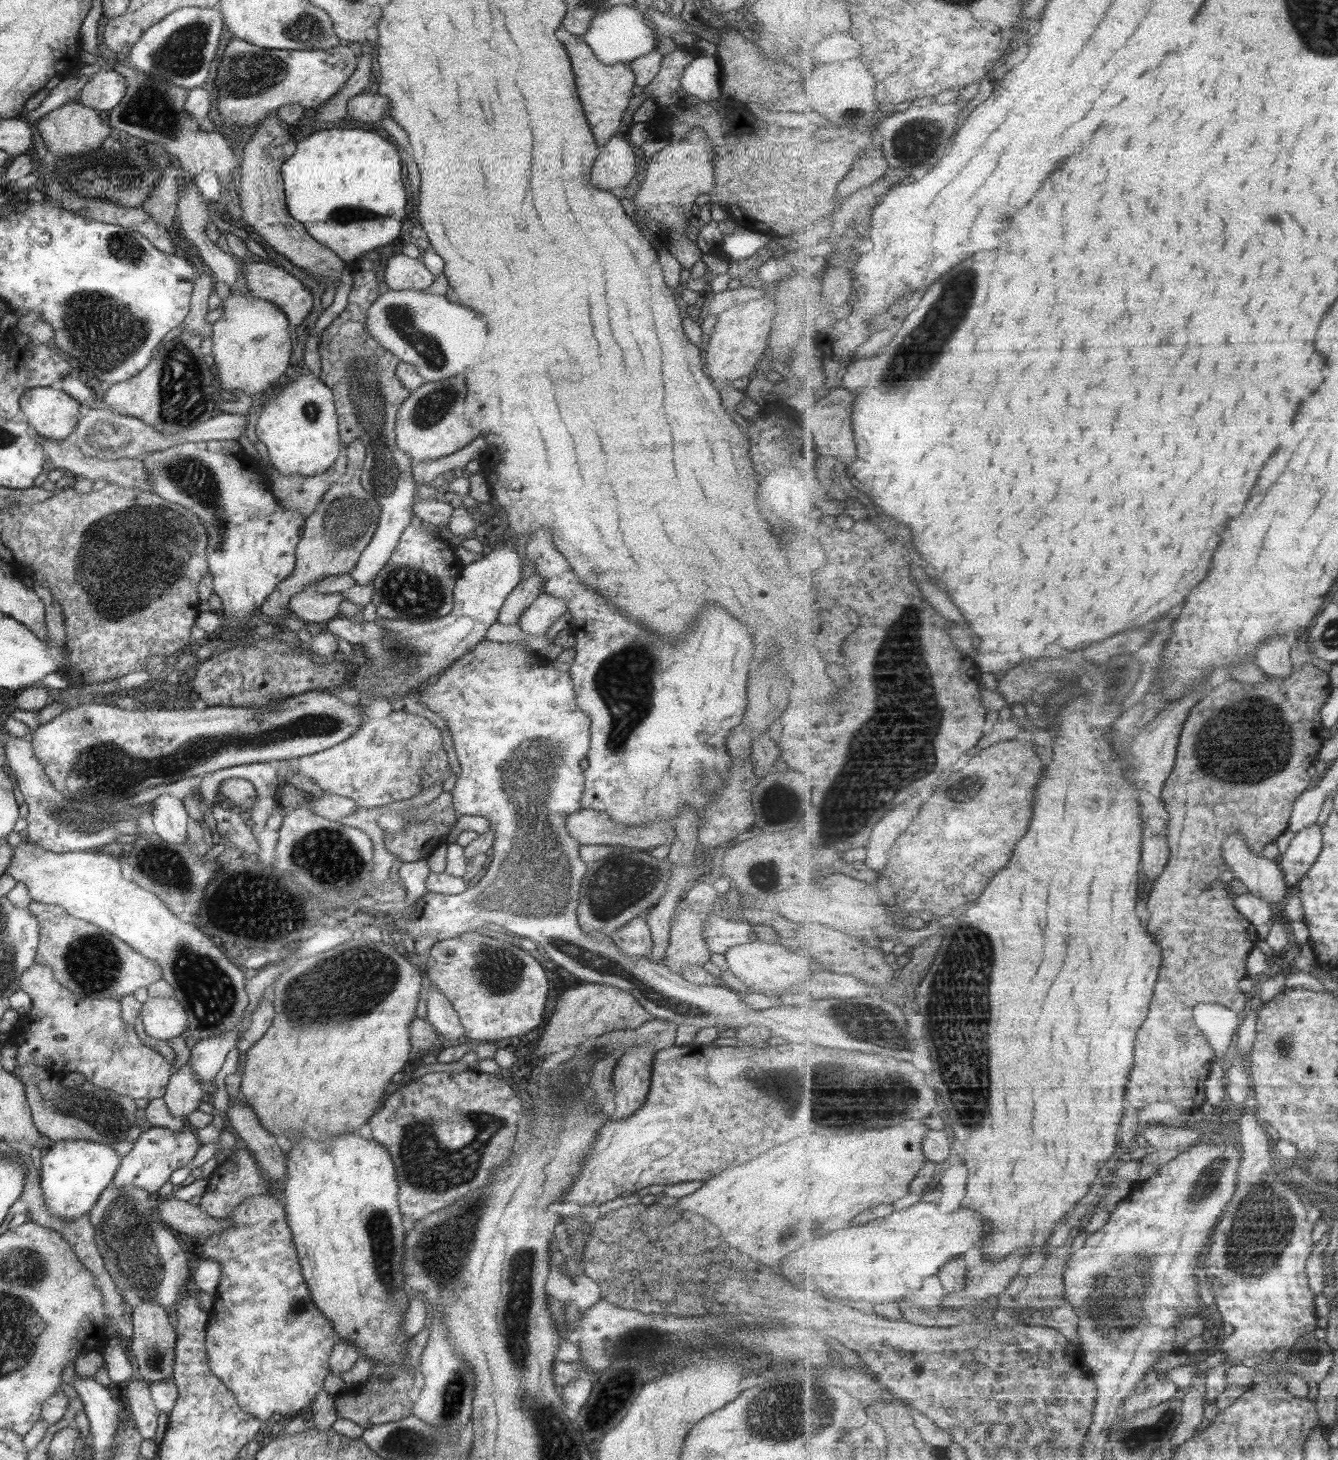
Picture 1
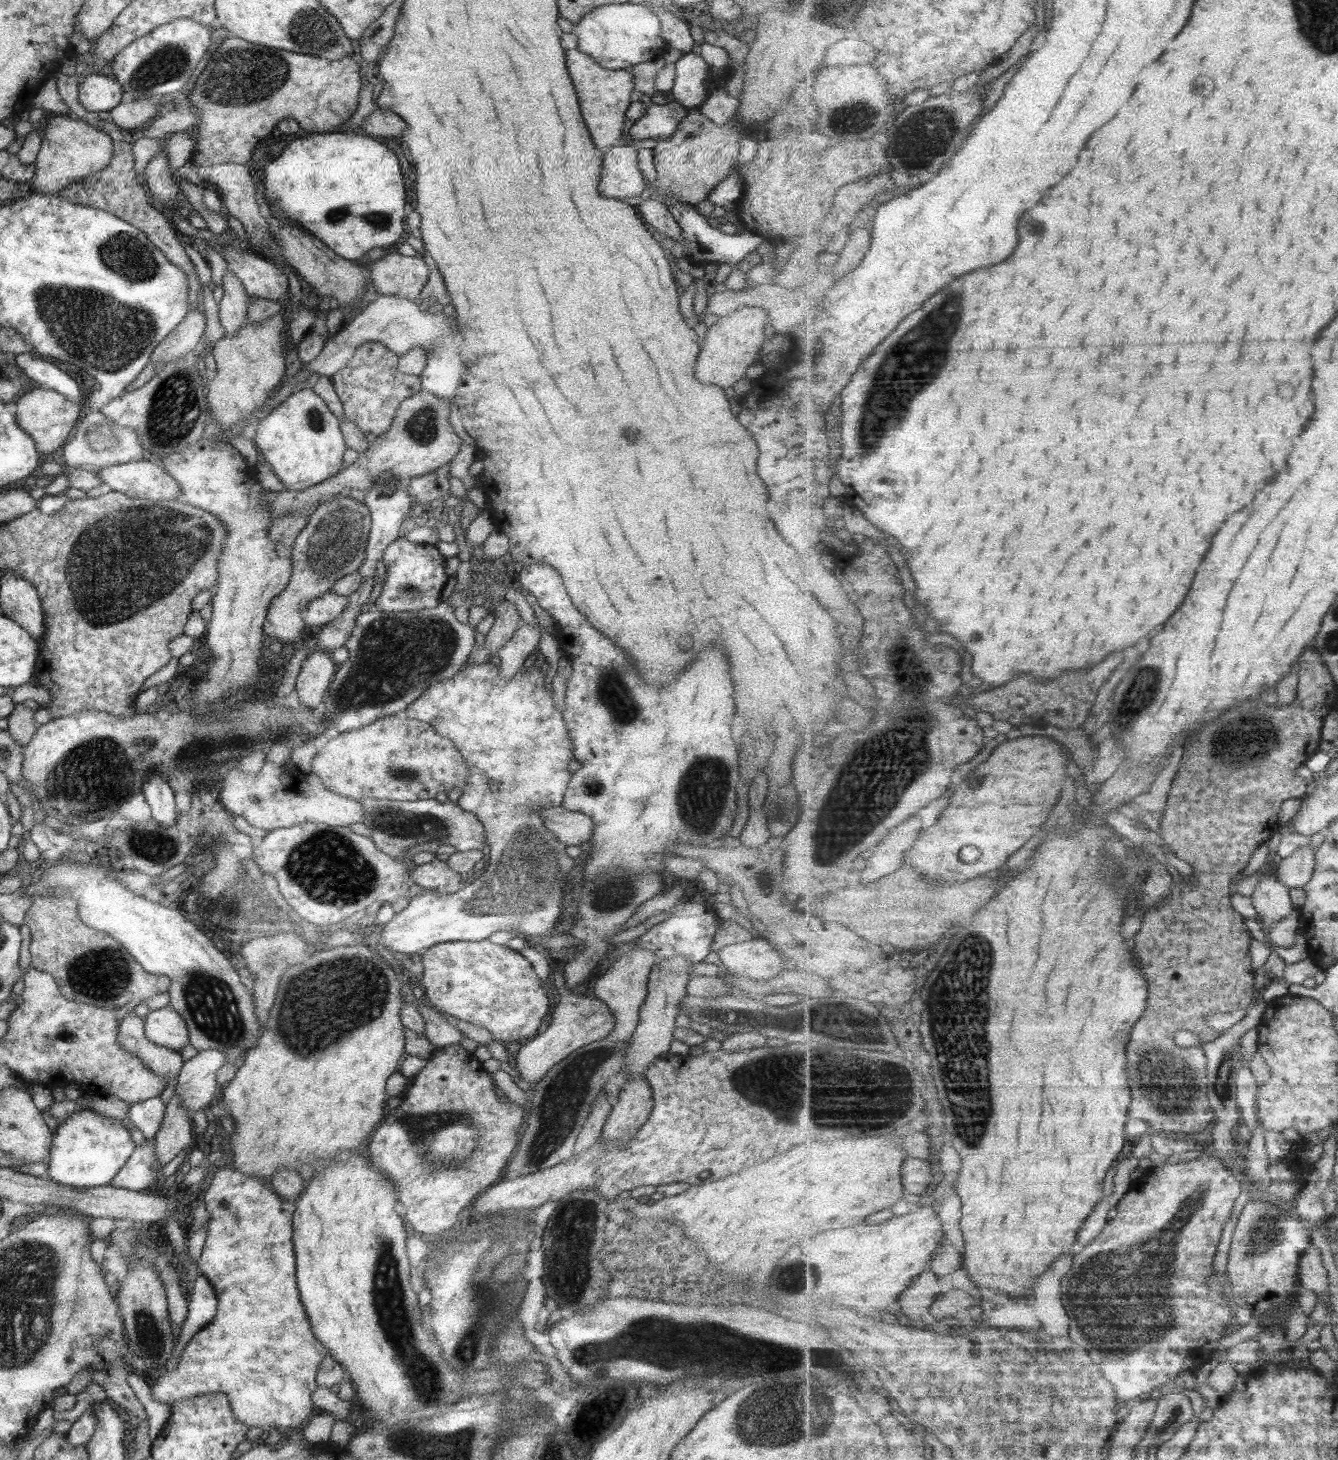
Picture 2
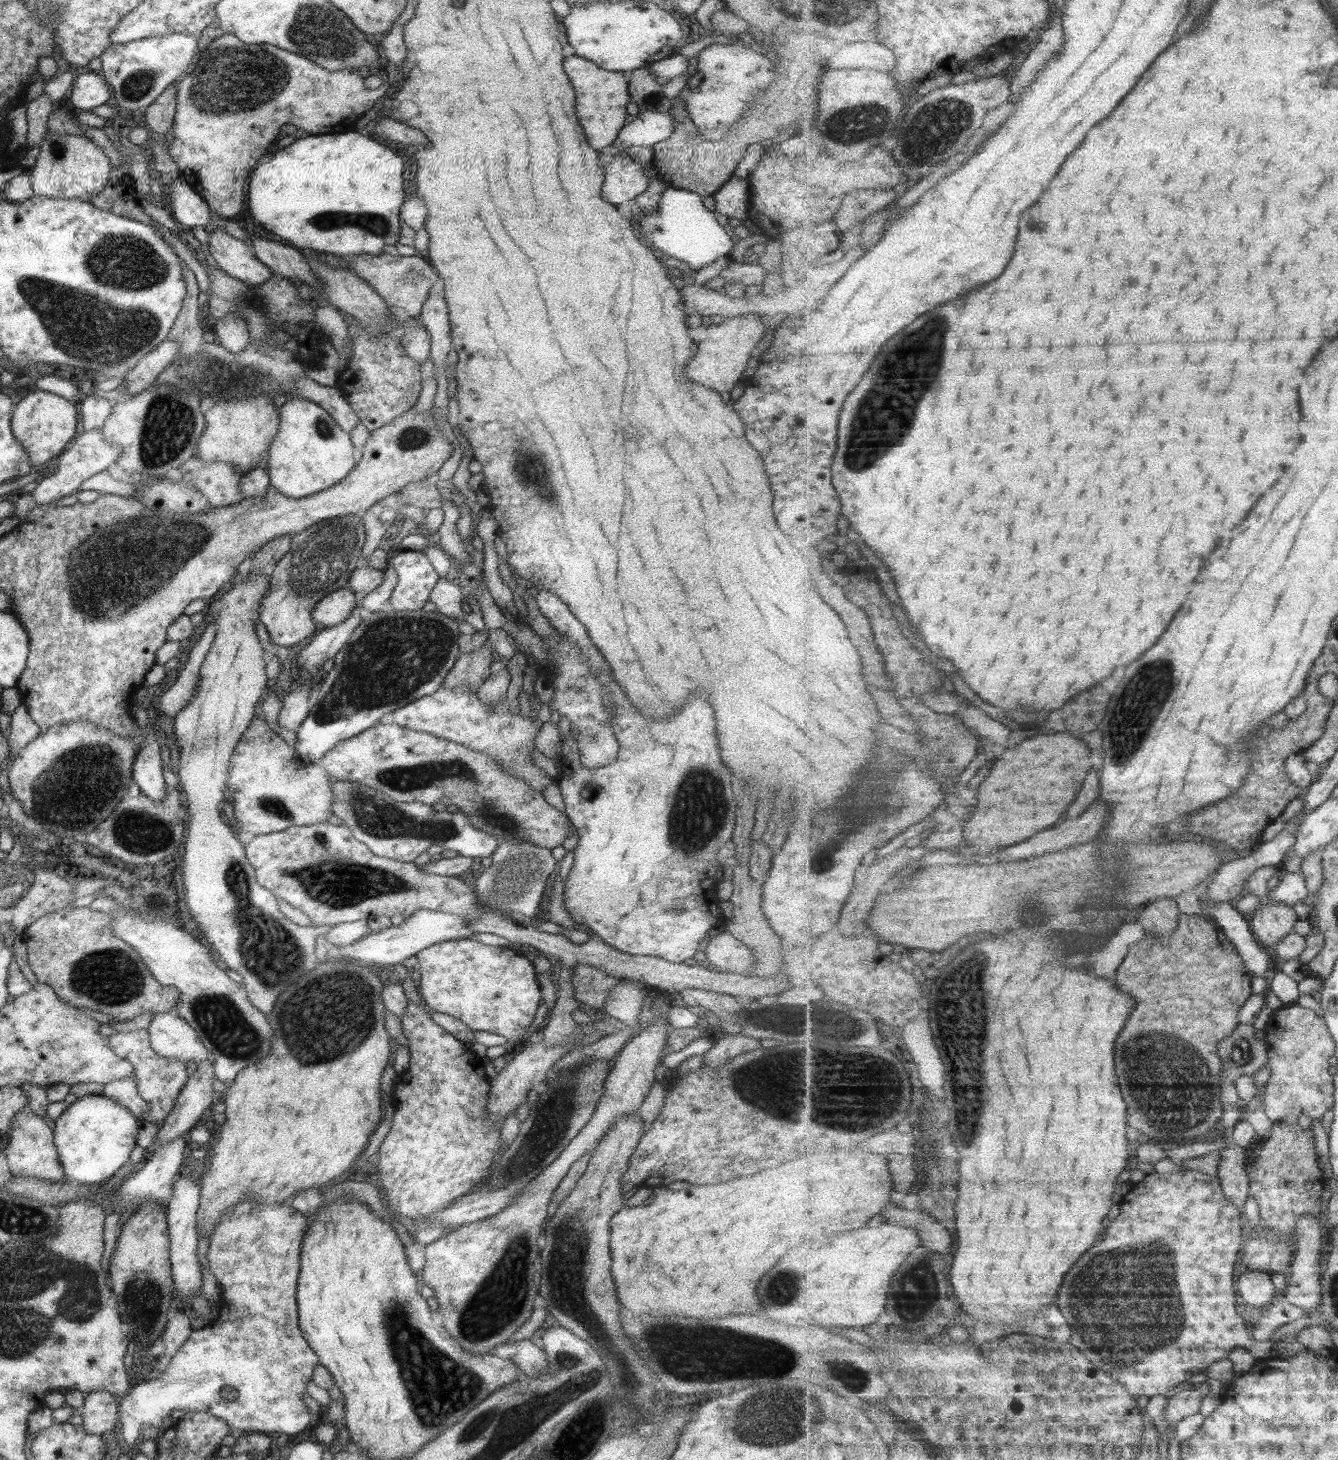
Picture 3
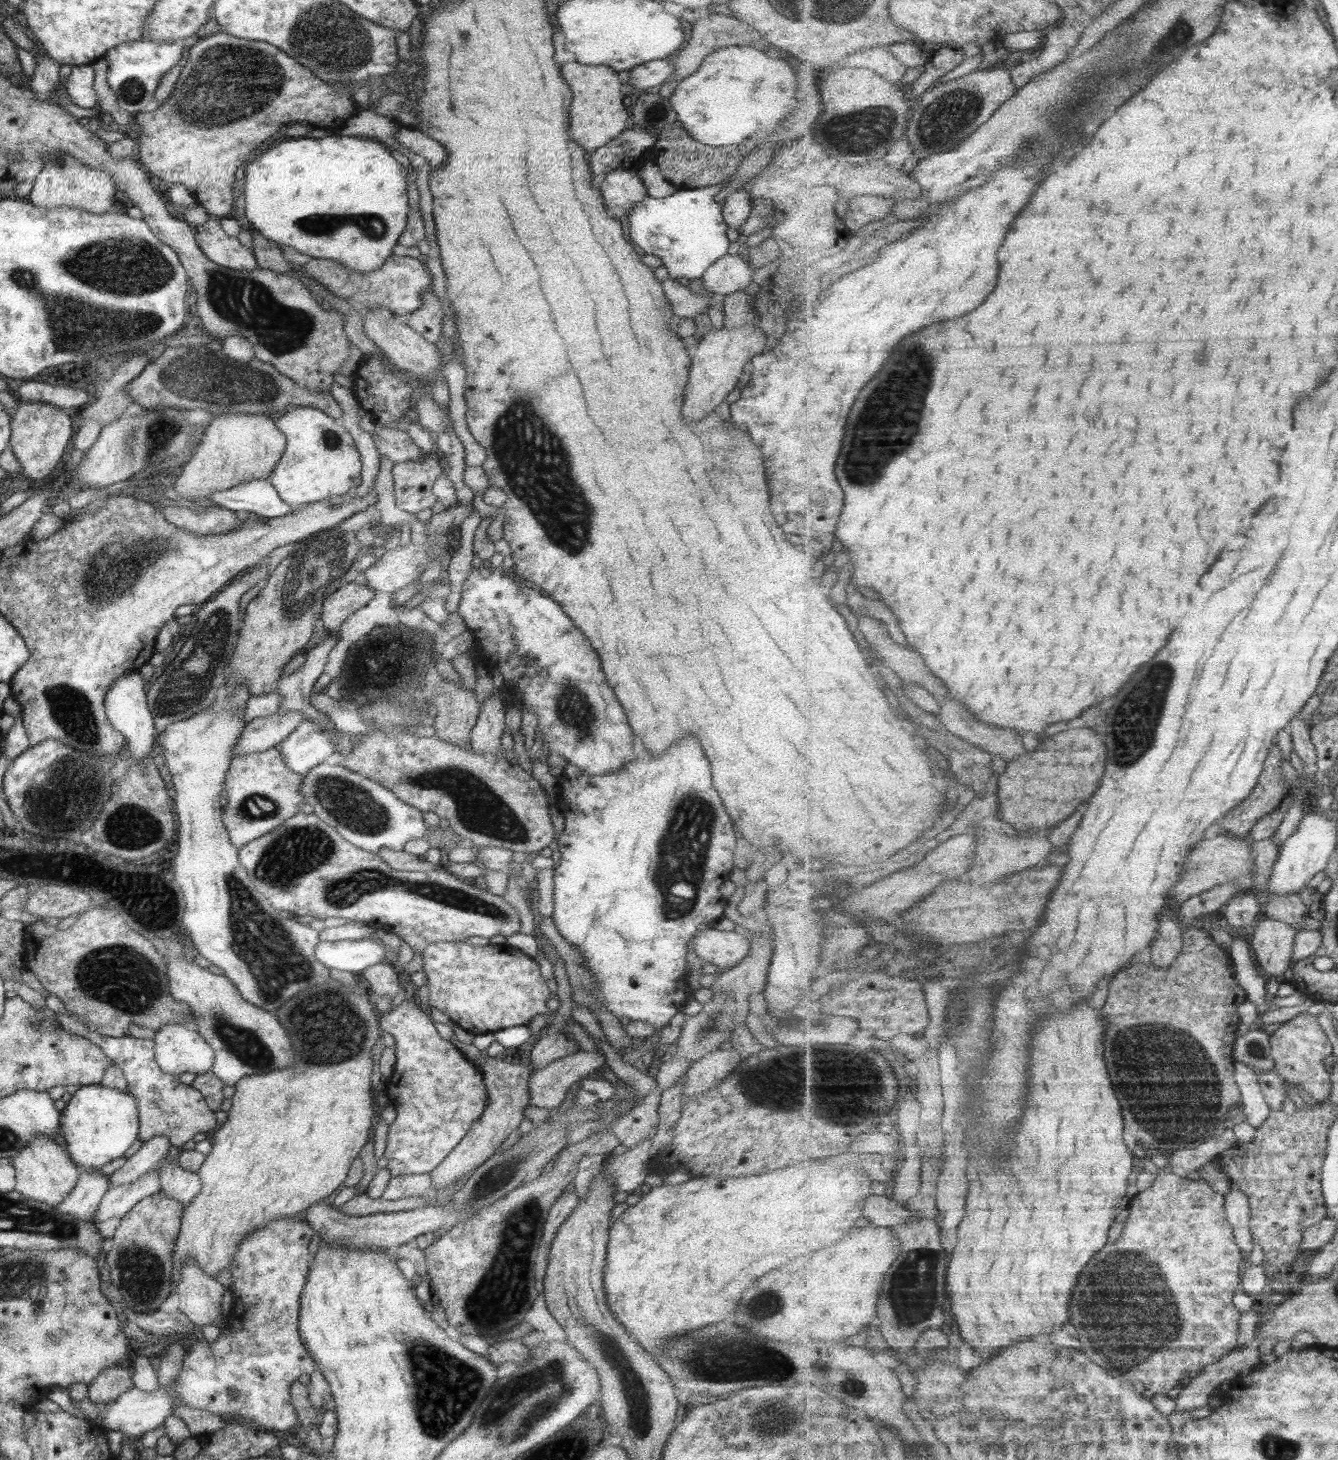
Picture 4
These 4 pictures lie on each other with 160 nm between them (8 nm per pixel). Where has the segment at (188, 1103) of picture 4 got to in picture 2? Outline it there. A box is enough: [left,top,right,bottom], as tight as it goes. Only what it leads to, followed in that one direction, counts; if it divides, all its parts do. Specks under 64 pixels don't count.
[116,1013,184,1084]

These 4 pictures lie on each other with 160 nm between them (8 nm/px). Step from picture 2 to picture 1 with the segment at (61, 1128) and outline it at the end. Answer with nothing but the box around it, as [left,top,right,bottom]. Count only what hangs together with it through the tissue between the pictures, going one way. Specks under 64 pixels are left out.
[40,1139,120,1222]

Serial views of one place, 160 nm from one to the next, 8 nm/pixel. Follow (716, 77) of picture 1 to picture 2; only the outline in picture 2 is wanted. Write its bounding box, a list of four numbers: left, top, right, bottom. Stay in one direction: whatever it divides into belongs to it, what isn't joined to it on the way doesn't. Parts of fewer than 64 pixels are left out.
[672,53,708,107]

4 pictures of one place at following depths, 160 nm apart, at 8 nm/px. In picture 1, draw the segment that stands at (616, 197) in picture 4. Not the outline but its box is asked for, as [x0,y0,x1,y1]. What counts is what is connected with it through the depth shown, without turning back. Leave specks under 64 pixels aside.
[590,137,635,194]

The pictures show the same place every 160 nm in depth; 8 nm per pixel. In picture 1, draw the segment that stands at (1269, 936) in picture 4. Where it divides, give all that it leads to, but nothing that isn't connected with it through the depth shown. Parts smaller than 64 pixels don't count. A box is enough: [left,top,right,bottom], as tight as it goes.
[1223,832,1289,904]

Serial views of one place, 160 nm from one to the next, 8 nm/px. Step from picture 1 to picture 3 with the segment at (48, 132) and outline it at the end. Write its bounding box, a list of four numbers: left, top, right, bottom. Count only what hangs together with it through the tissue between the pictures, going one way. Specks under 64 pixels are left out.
[29,134,111,201]

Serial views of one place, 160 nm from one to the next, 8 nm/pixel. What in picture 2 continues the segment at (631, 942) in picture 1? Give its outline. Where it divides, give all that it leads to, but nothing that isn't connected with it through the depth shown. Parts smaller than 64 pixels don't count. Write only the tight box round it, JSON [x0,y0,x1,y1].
[590,944,657,1042]

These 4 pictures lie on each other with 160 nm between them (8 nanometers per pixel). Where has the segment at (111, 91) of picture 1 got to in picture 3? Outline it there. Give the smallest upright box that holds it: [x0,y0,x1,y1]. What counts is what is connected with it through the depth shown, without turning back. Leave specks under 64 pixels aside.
[66,70,111,114]

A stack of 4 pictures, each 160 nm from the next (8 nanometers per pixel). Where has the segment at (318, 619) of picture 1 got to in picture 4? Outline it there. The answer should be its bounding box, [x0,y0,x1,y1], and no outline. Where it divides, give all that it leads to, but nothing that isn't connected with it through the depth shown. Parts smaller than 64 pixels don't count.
[319,583,374,633]

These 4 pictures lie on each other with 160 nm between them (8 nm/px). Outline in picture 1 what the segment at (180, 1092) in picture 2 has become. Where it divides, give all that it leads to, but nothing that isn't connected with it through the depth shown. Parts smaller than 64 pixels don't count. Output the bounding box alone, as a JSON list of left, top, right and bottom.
[186,1016,243,1091]

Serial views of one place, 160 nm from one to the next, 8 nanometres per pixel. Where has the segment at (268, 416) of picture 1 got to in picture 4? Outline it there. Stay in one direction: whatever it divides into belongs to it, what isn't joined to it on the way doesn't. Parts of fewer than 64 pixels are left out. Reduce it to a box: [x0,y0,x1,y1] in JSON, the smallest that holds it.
[265,406,360,507]

